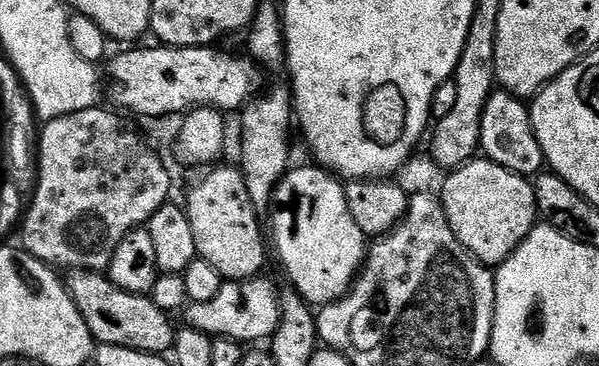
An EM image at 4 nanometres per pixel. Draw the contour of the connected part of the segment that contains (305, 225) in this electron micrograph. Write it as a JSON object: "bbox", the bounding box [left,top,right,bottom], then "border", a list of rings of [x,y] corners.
{"bbox":[271,164,367,308],"border":[[[308,164],[309,166],[301,166],[298,170],[290,169],[288,173],[278,183],[275,201],[271,206],[273,212],[273,242],[271,238],[271,246],[277,249],[277,254],[281,257],[281,266],[285,269],[285,274],[290,278],[292,289],[296,290],[310,307],[320,308],[322,306],[331,306],[334,302],[340,302],[350,290],[353,289],[353,283],[358,277],[359,271],[362,269],[363,263],[367,257],[367,237],[360,231],[358,224],[355,224],[355,219],[351,216],[351,211],[348,208],[347,196],[345,195],[345,186],[328,170],[322,170],[316,165]]]}

